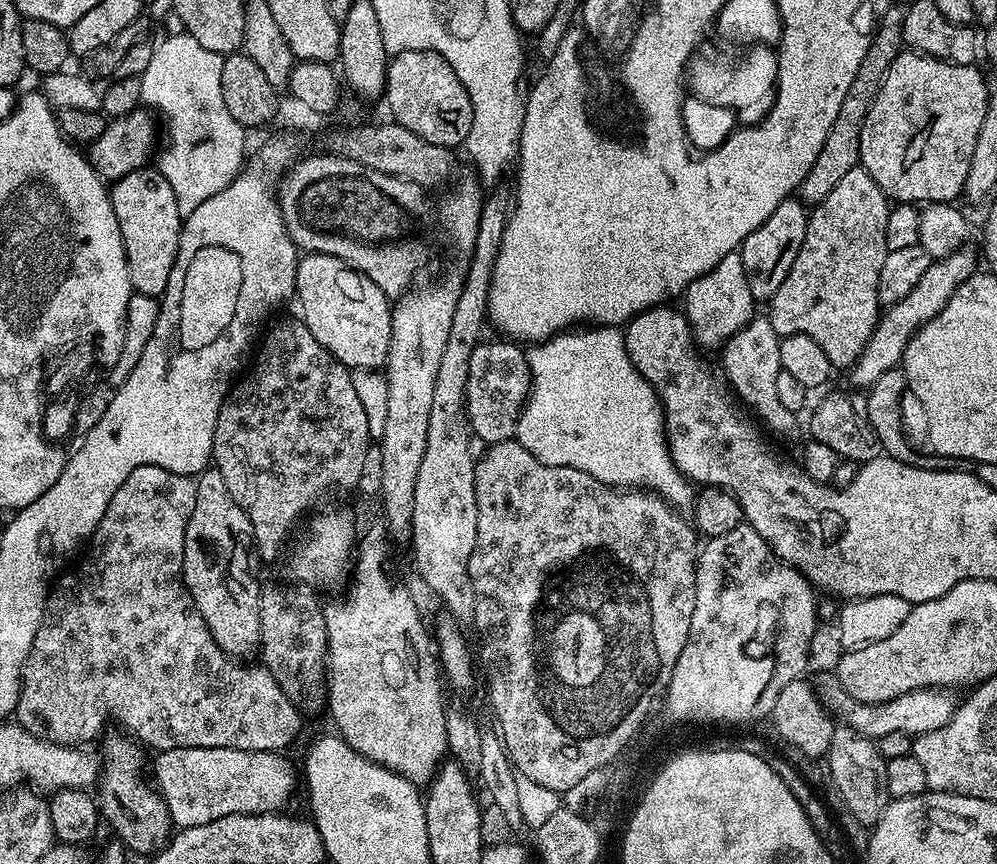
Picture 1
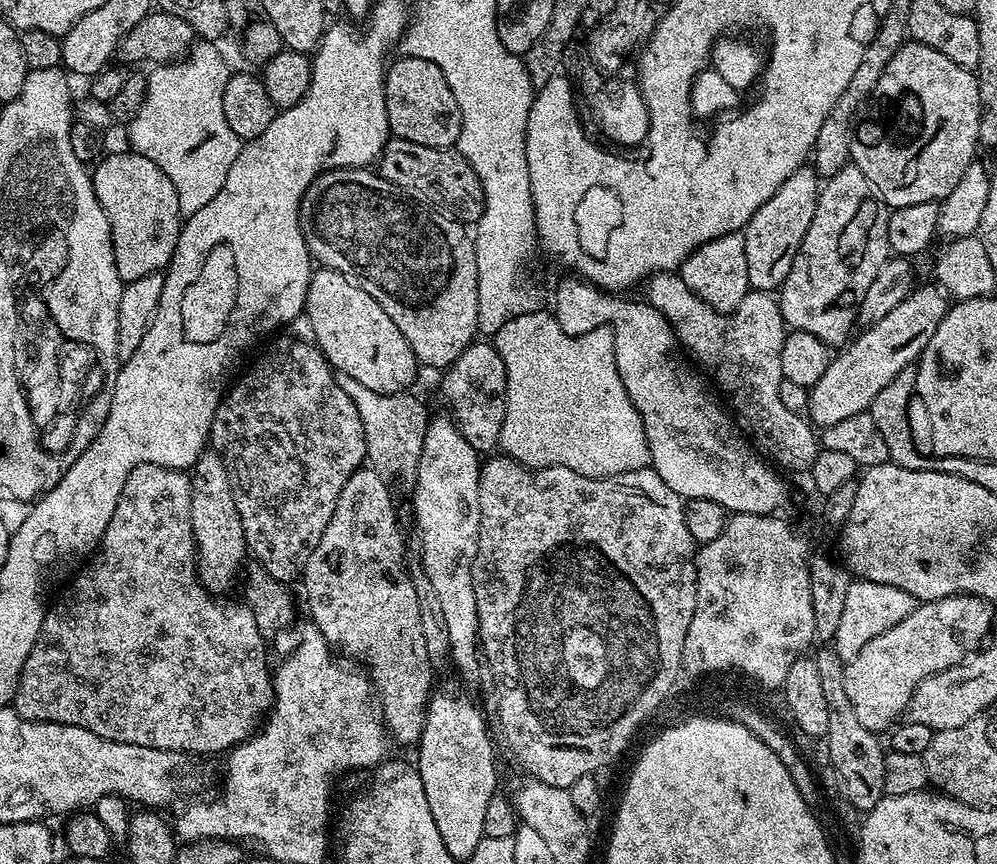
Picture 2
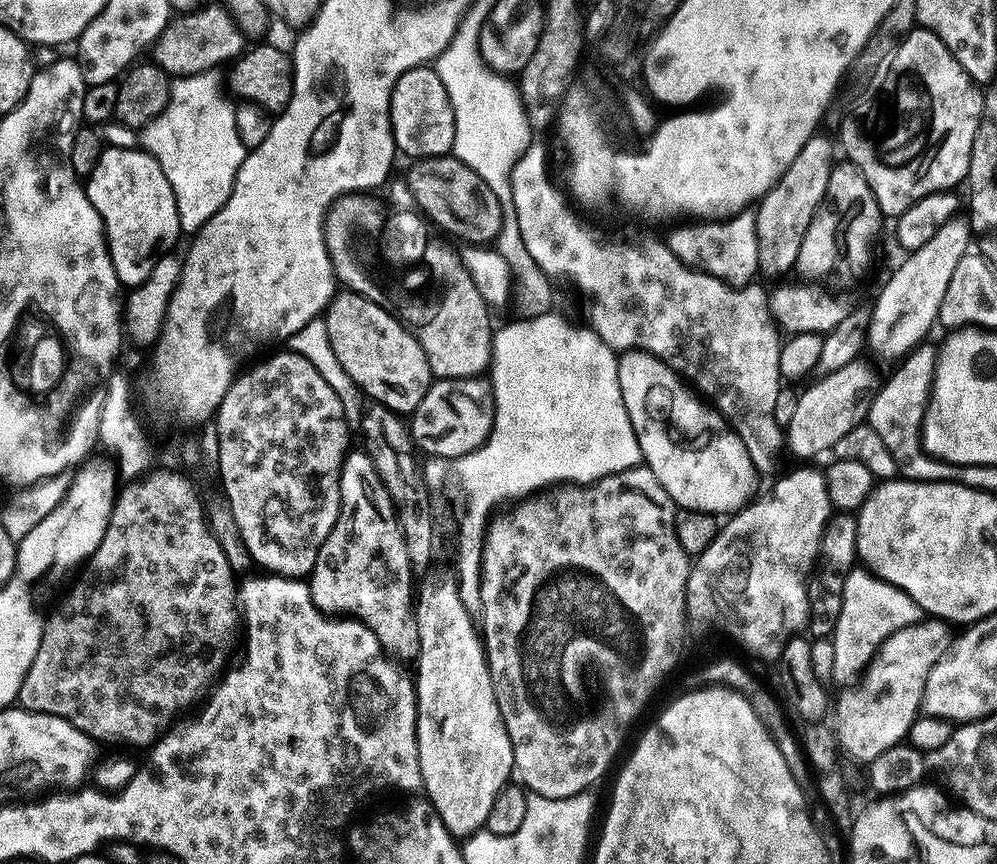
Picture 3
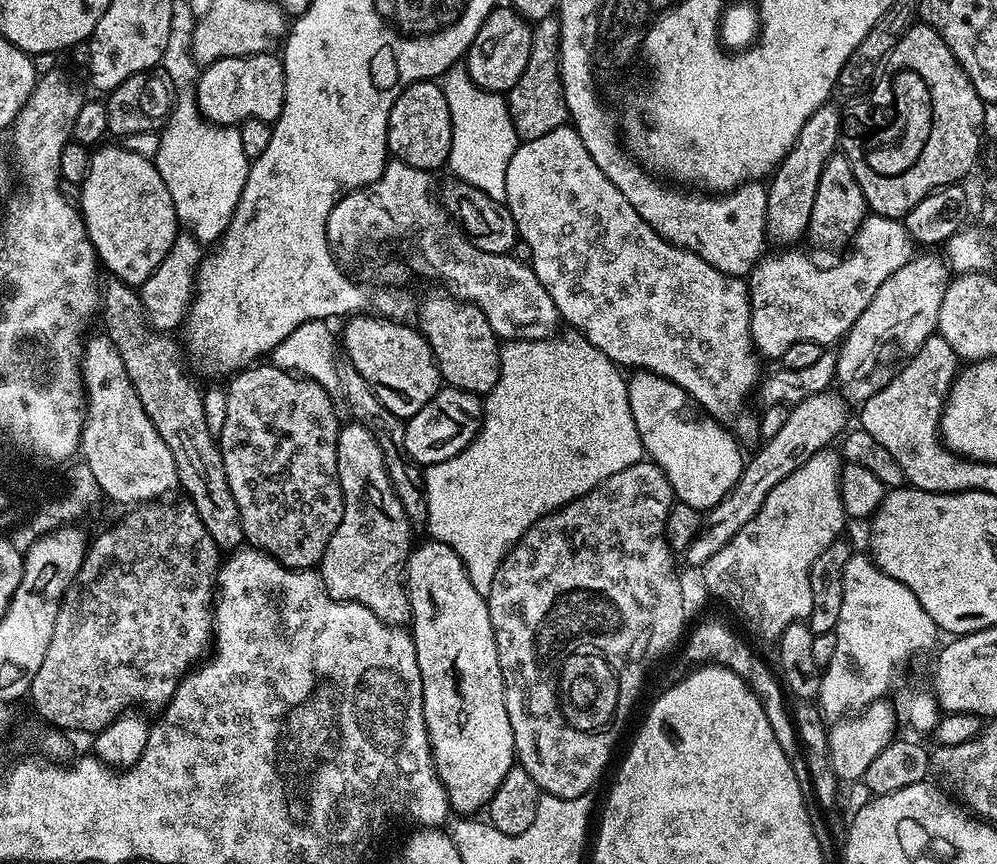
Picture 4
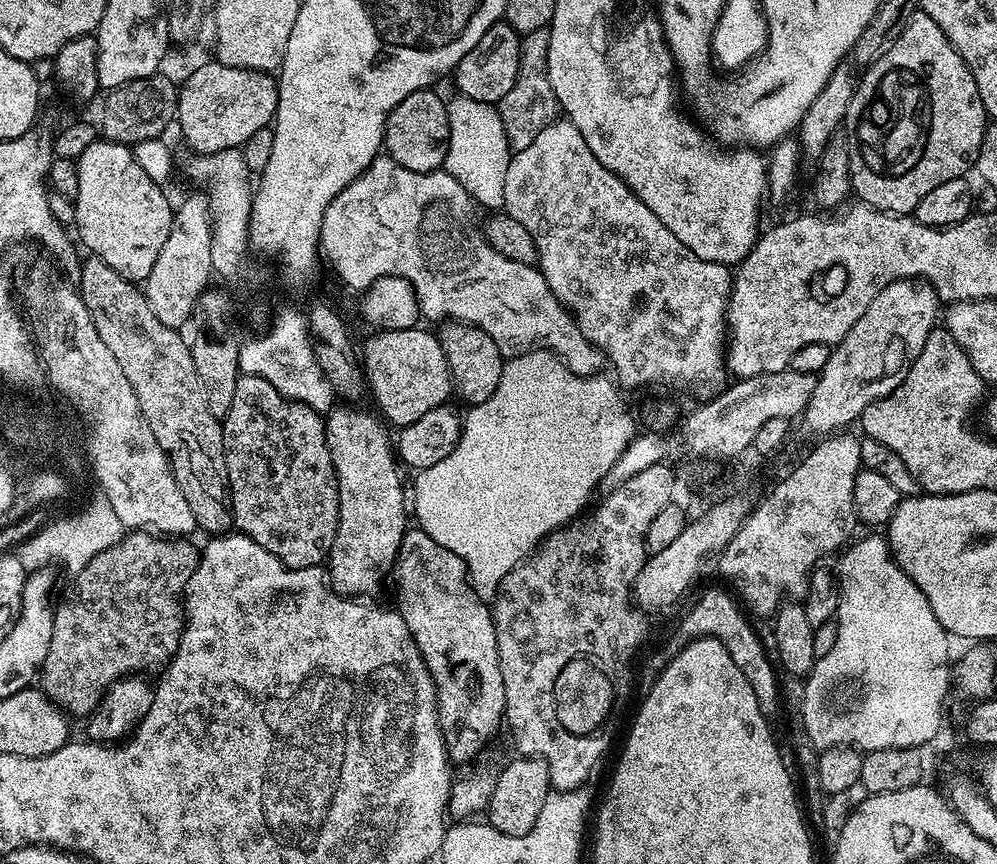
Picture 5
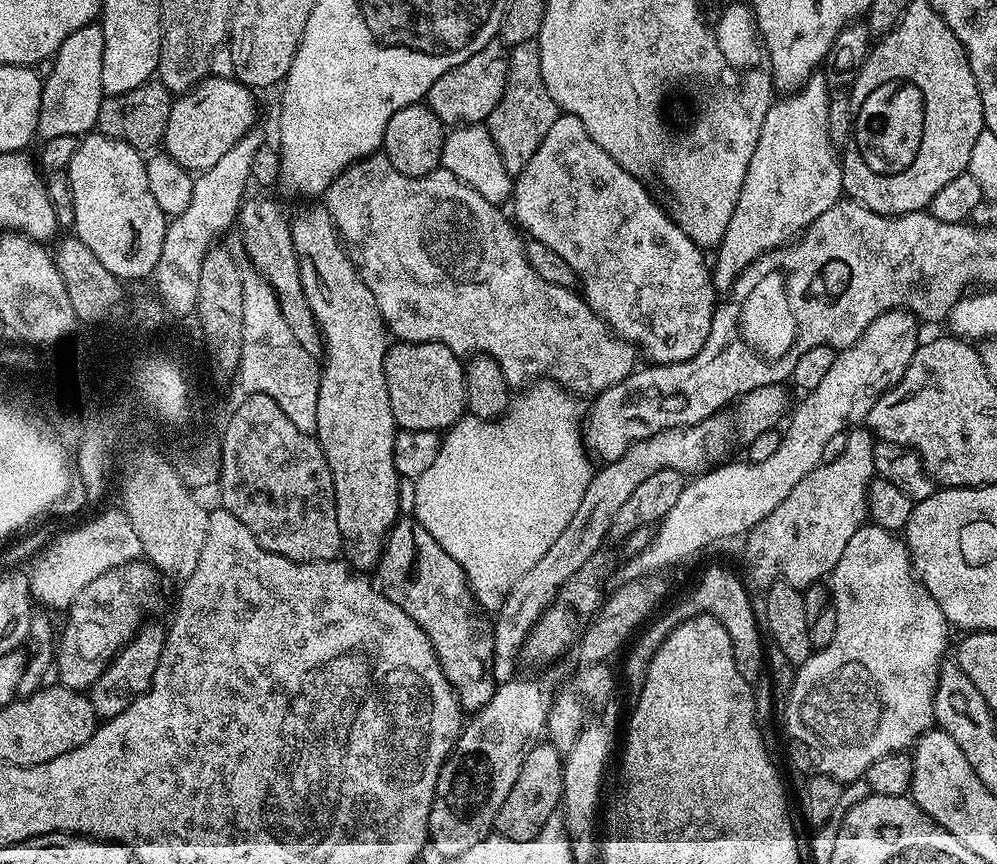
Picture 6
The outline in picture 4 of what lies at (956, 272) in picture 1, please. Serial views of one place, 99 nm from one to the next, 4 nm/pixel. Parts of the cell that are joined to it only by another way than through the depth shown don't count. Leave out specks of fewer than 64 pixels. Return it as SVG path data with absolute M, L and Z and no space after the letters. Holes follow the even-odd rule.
M836 390L819 392L806 398L801 404L791 405L782 430L778 430L776 436L767 437L759 445L760 453L745 463L744 473L734 487L716 505L707 509L702 520L703 527L682 552L685 562L702 566L714 554L718 554L718 550L722 550L722 546L726 546L726 542L730 542L730 538L734 538L734 534L738 534L738 530L742 530L742 526L746 526L746 522L750 522L750 518L758 514L770 490L774 490L774 486L778 486L782 478L798 470L798 466L802 466L802 462L806 462L815 452L825 451L831 445L828 443L849 427L848 408L849 401Z

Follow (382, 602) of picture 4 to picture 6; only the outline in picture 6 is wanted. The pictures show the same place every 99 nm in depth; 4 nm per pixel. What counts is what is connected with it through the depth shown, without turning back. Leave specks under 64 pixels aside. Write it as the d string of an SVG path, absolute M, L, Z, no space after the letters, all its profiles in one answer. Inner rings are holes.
M320 202L305 203L308 205L298 209L296 217L292 216L290 220L302 290L305 291L306 302L309 303L320 328L320 336L324 339L314 435L330 466L343 559L357 570L372 570L380 560L380 552L384 549L388 531L401 515L402 480L397 476L394 466L394 442L398 425L394 410L390 410L390 394L384 369L384 359L390 347L390 333L378 310L378 302L374 294L370 294L370 286L366 286L347 248L344 247L340 232L327 207L323 203L316 203Z

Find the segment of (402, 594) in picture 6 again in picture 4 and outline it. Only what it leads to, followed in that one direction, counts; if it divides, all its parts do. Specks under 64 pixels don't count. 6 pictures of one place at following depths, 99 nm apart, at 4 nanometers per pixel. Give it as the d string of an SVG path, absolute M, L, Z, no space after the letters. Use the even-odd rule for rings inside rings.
M431 538L425 541L425 544L417 543L409 551L408 563L404 565L404 583L412 611L410 631L416 647L418 670L422 674L424 721L432 747L432 764L448 795L451 811L476 814L479 808L481 811L487 805L502 778L506 778L514 766L514 734L510 730L510 714L506 714L494 626L490 622L485 593L474 590L474 582L470 582L462 558L458 558L456 551L442 542Z

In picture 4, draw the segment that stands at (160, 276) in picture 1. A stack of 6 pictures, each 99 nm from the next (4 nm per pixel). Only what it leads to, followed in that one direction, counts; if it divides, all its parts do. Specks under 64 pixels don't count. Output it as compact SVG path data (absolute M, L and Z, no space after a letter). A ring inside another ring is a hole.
M123 146L104 147L97 147L92 152L90 170L79 189L78 207L99 263L105 269L108 267L115 279L139 286L146 282L146 278L150 278L150 274L154 274L154 270L158 270L162 258L166 258L170 246L174 246L178 235L174 202L170 198L170 190L166 190L166 182L162 182L162 174L158 174L155 163L149 157L139 156Z

